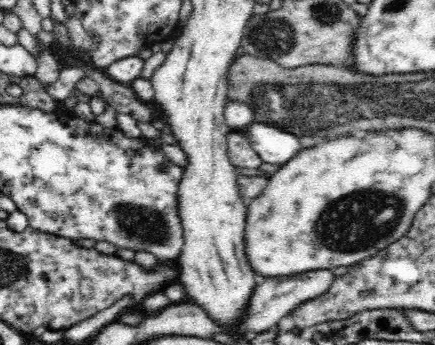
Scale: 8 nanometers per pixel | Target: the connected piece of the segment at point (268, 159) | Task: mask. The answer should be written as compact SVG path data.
M260 122L249 125L244 134L264 163L282 166L302 149L298 136Z

